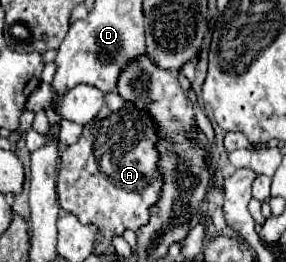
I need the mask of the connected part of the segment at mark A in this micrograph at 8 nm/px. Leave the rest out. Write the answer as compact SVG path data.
M117 92L105 94L105 104L85 128L83 136L69 148L61 152L59 158L59 180L57 180L57 198L59 206L79 218L83 224L93 224L99 232L111 240L123 230L137 230L149 220L149 206L159 198L159 188L163 180L157 174L159 154L155 152L155 128L145 112L139 112L131 102L125 102Z

